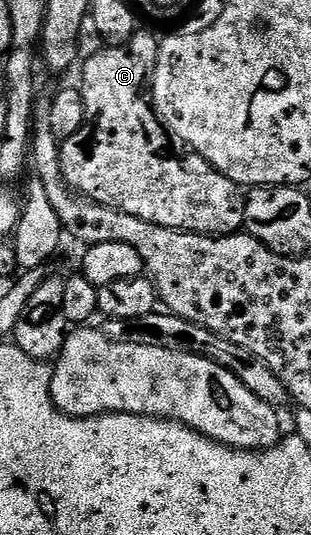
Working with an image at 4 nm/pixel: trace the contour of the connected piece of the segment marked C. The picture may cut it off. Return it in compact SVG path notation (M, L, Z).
M136 31L128 44L103 46L83 64L81 91L85 102L85 122L77 134L62 141L59 149L59 165L63 183L95 204L115 208L118 212L141 218L162 228L173 228L177 232L196 232L199 236L234 236L245 228L245 206L247 196L244 189L221 174L202 156L187 154L182 160L171 156L167 149L169 133L155 114L151 103L151 83L157 70L159 57L158 35Z

